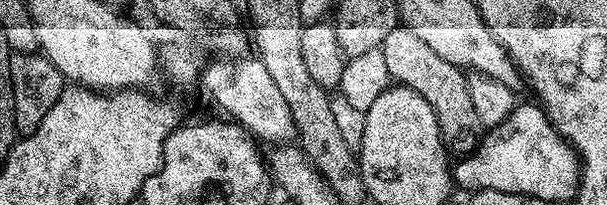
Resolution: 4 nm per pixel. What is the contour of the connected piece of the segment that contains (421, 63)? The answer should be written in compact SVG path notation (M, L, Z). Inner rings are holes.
M400 23L383 39L380 50L387 62L390 78L411 91L419 91L419 95L427 99L431 111L435 111L441 138L445 140L448 152L453 155L472 153L483 136L483 126L475 113L475 103L471 103L469 78L463 70L447 63L447 59L442 59L424 39L419 39L415 31Z

